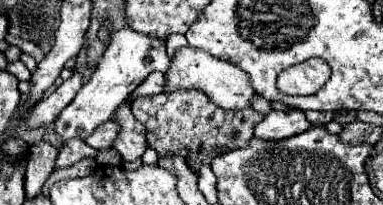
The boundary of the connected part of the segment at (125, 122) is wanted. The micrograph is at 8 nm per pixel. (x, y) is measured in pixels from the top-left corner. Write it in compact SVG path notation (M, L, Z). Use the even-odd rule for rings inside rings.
M125 101L123 105L117 107L117 113L113 113L115 121L119 121L121 125L121 133L117 135L117 141L113 141L113 149L119 151L119 155L123 157L123 161L135 161L139 159L145 149L147 149L147 141L145 141L145 129L143 125L133 117L129 103Z

